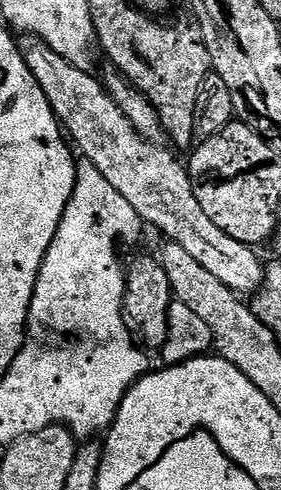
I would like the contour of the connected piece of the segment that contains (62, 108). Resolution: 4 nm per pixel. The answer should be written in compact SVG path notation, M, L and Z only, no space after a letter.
M28 34L25 37L25 40L19 41L19 46L26 66L30 66L34 78L42 86L57 120L60 121L65 133L70 137L71 143L75 145L78 152L78 147L80 147L81 154L88 159L85 161L91 167L97 168L106 178L106 182L110 182L110 186L114 186L114 190L118 190L122 194L122 198L126 198L126 202L130 202L130 206L134 206L134 210L145 225L153 224L162 235L168 236L164 238L173 244L182 246L182 250L187 250L194 259L202 262L202 266L206 266L206 270L210 270L210 274L214 274L214 278L218 278L218 282L226 282L226 286L230 286L230 290L234 290L238 294L259 292L261 284L264 283L265 265L263 263L260 265L259 258L252 253L255 251L249 245L230 238L230 234L218 230L218 226L214 226L214 222L210 222L210 218L206 216L206 210L202 210L202 206L194 194L192 179L188 176L187 167L182 160L175 156L177 153L175 151L167 152L162 145L156 144L160 142L153 142L149 137L136 130L130 122L130 118L126 118L126 114L109 98L103 83L97 77L95 80L91 76L93 74L91 71L74 66L37 36Z

